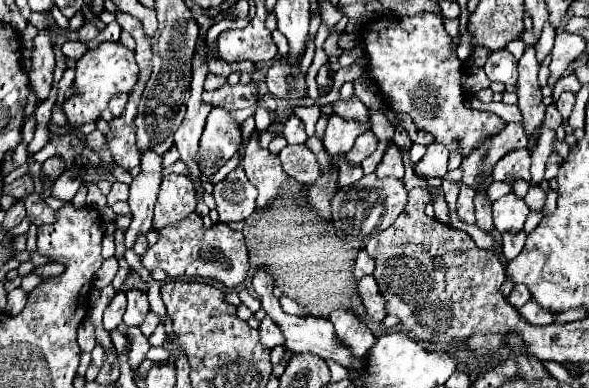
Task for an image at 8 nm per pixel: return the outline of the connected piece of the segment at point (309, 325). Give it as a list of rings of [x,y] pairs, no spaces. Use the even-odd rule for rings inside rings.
[[[258,270],[258,272],[252,276],[252,286],[260,297],[262,308],[266,310],[266,314],[276,322],[276,326],[278,326],[280,332],[284,334],[284,340],[286,340],[284,346],[286,346],[288,350],[292,350],[292,352],[310,352],[310,354],[316,354],[316,356],[320,356],[320,358],[324,358],[324,360],[334,360],[334,362],[342,364],[344,368],[350,368],[350,366],[352,366],[352,370],[356,370],[356,366],[360,366],[360,360],[352,362],[352,358],[348,358],[348,350],[344,350],[344,346],[340,346],[340,342],[336,342],[334,326],[332,326],[330,320],[320,318],[320,316],[312,316],[312,314],[308,314],[308,316],[286,314],[286,312],[280,308],[278,298],[273,294],[274,283],[266,272]]]

